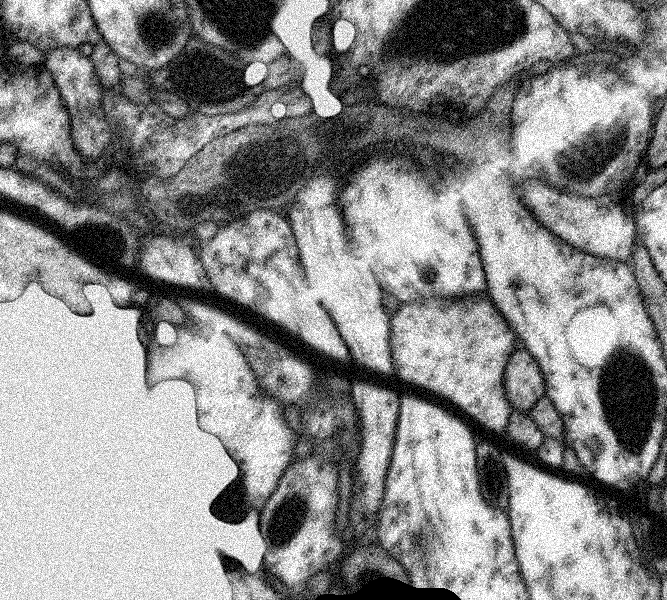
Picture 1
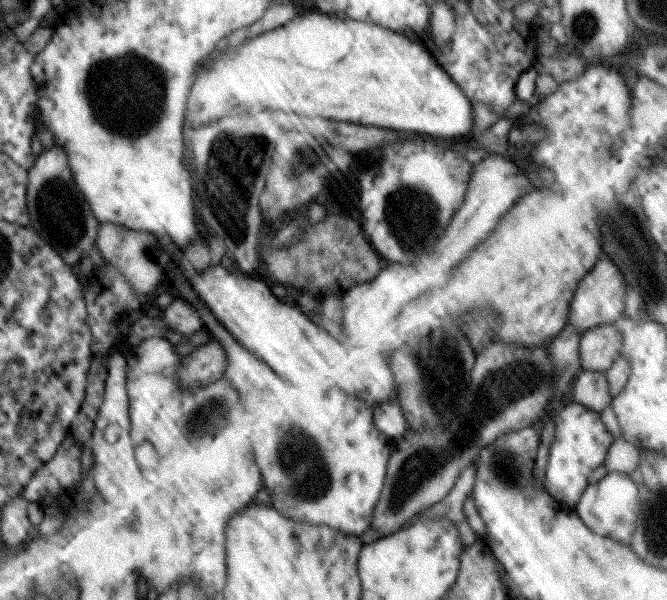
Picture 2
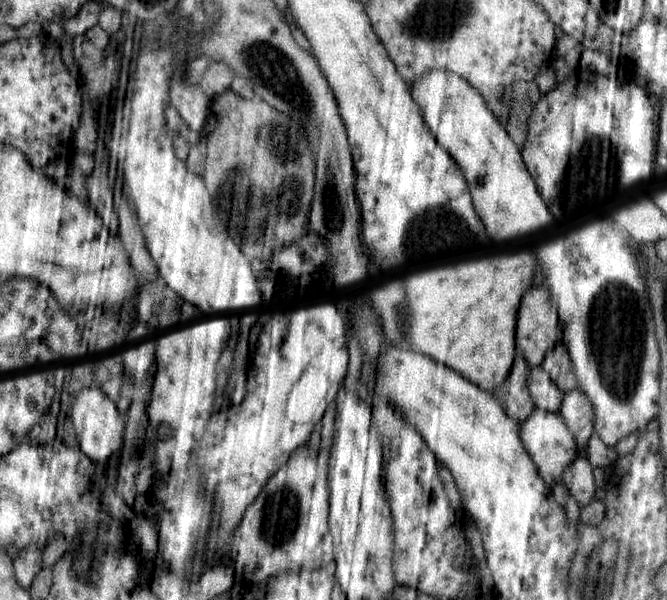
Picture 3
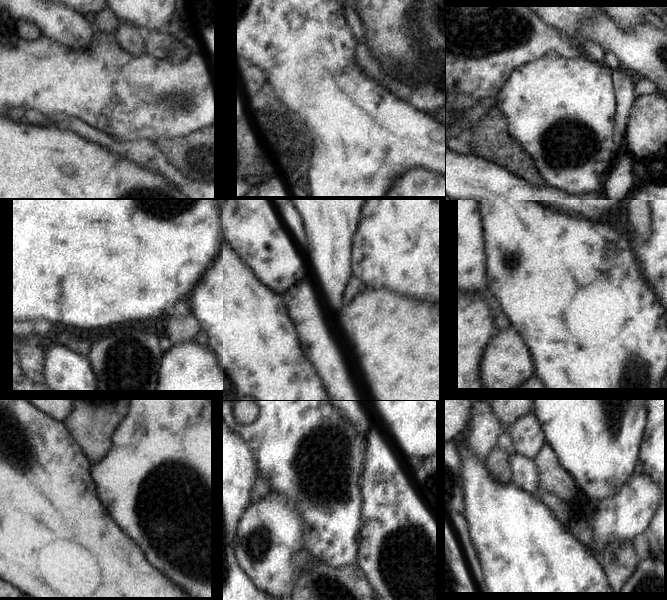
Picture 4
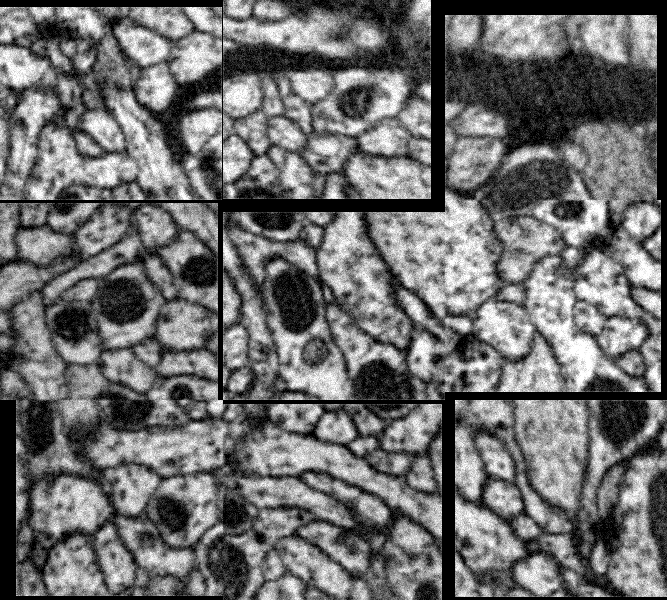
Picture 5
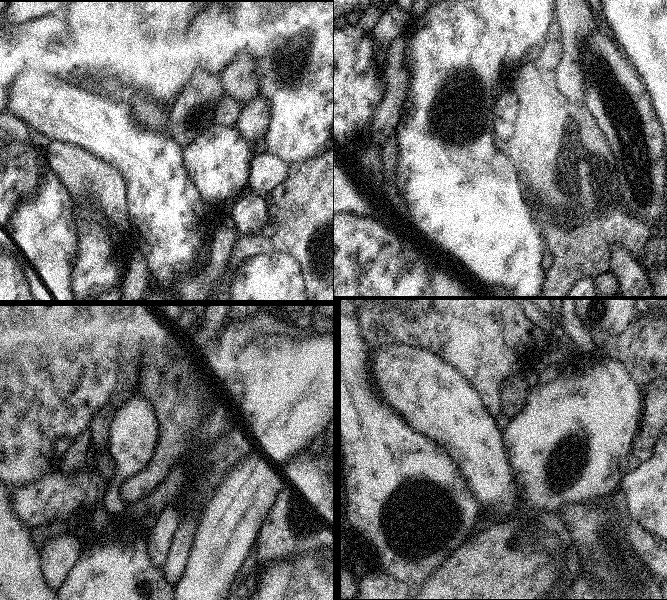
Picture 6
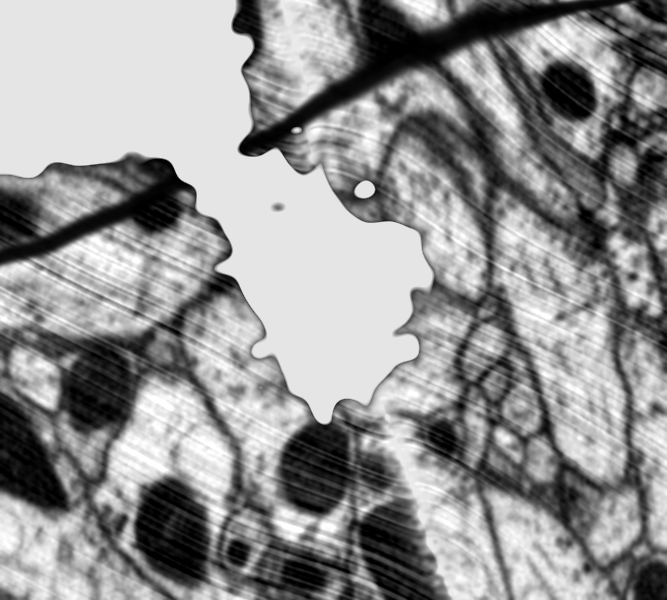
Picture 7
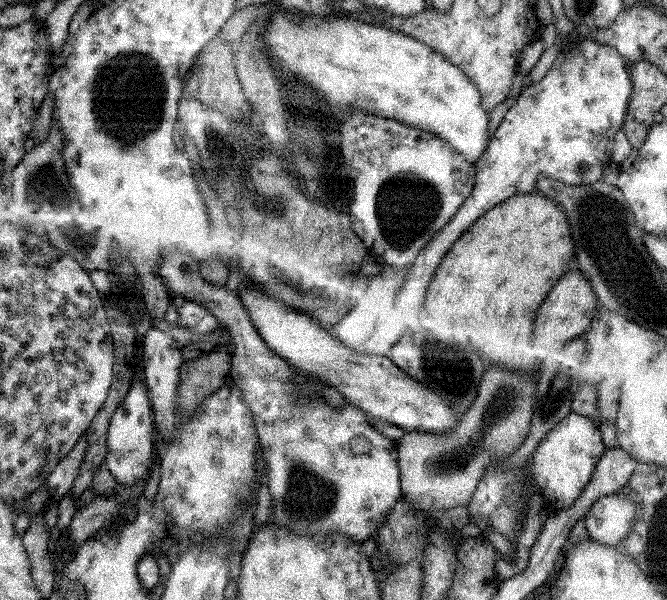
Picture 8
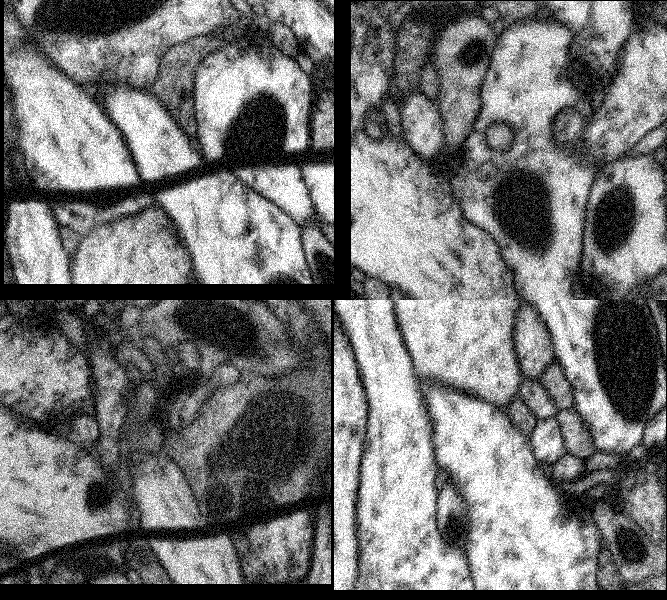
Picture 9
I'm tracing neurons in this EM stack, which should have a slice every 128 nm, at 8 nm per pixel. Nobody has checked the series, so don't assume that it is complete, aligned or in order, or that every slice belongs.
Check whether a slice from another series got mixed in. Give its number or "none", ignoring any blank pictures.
5

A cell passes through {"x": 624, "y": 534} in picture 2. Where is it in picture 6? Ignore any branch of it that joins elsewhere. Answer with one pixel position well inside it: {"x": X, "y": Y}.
{"x": 250, "y": 212}

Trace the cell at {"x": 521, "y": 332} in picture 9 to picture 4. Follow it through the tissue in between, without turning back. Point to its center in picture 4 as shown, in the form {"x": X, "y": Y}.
{"x": 395, "y": 360}

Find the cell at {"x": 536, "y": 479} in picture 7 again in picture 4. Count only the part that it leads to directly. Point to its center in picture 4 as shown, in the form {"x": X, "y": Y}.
{"x": 553, "y": 480}

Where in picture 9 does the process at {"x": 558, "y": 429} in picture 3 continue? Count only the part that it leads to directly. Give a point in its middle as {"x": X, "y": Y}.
{"x": 548, "y": 442}

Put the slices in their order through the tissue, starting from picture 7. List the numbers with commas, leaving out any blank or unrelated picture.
7, 4, 1, 9, 3, 6, 8, 2

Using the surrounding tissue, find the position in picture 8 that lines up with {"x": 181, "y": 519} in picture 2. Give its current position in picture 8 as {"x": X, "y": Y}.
{"x": 187, "y": 522}

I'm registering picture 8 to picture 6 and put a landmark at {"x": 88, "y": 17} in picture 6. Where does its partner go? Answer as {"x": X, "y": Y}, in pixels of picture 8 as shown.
{"x": 433, "y": 305}

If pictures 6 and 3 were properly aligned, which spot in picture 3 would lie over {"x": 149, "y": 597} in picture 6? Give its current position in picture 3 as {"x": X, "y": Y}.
{"x": 125, "y": 590}

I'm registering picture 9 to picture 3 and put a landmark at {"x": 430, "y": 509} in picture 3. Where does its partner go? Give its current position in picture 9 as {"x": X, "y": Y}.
{"x": 410, "y": 525}

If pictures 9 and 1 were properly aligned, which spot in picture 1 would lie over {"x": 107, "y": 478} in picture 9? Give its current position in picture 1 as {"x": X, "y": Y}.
{"x": 89, "y": 227}

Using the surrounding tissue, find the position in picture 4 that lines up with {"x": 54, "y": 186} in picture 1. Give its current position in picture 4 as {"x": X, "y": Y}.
{"x": 75, "y": 144}

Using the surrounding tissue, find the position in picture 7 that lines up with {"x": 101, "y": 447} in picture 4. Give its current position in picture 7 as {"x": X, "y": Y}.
{"x": 103, "y": 456}

